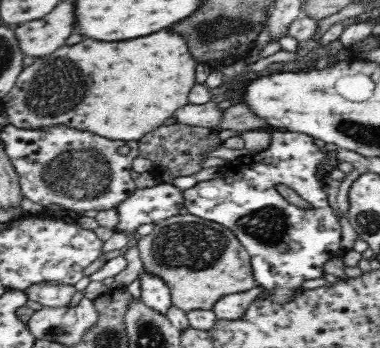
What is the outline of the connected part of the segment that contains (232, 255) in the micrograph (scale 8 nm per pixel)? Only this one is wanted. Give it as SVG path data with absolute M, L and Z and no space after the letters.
M186 212L159 221L153 231L137 237L135 242L144 262L144 270L160 276L170 288L171 300L176 307L185 312L195 309L211 309L213 303L223 295L248 291L256 287L249 253L230 228Z

